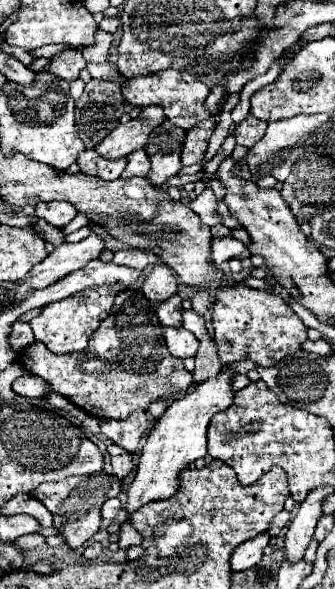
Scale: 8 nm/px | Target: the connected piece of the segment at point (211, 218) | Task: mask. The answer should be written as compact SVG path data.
M205 188L195 200L191 200L189 208L201 218L205 226L215 226L221 222L221 218L217 216L217 198L211 188Z

